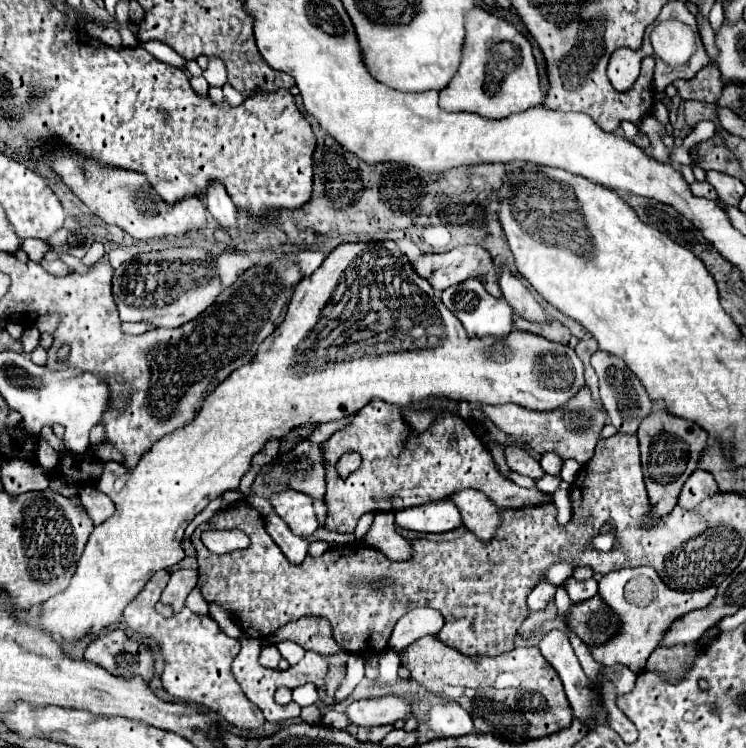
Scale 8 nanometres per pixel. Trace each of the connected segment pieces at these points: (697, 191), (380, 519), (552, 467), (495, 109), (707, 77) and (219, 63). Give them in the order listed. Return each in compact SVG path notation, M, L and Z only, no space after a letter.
M694 181L692 185L690 185L690 189L692 189L692 195L694 197L706 197L706 199L716 199L716 191L714 191L714 187L710 185L710 183L700 183L700 181Z
M392 513L376 515L372 529L364 537L364 543L384 551L384 555L388 555L392 561L408 561L408 555L412 555L412 543L392 529Z
M544 453L540 459L540 465L546 473L550 475L560 475L560 467L562 467L562 459L556 453Z
M476 7L476 11L468 15L462 63L450 85L440 91L440 107L446 111L476 113L486 119L504 119L530 107L538 107L542 99L538 69L528 39L514 25Z
M708 63L692 79L678 79L674 87L678 89L678 95L686 101L696 99L696 101L706 101L706 103L716 103L724 85L722 85L720 69Z
M216 57L208 59L208 67L204 69L204 79L212 85L212 87L222 87L227 82L227 71L224 62Z

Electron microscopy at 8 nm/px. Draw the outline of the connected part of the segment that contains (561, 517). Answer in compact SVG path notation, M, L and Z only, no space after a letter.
M562 481L561 486L553 493L553 503L558 509L558 515L556 515L556 521L560 525L566 525L572 517L572 509L570 502L570 487L571 484Z

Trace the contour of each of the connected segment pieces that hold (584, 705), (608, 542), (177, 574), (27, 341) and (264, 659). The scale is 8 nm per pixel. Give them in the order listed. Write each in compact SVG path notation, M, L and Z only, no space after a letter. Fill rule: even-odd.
M552 629L548 631L536 645L542 653L542 657L554 667L554 671L558 673L558 677L562 679L564 683L564 691L566 691L566 697L574 709L574 715L580 719L580 723L584 727L588 727L588 731L596 729L598 725L606 725L608 723L608 711L606 711L606 703L604 703L604 697L602 697L602 679L604 675L600 673L598 679L588 679L588 675L582 671L580 667L580 661L568 641L568 637L564 633L560 633L558 629ZM588 681L590 681L590 689L588 689Z
M610 521L610 525L612 525L612 531L610 533L596 535L596 537L592 537L588 541L588 547L590 549L594 549L594 551L610 551L612 549L612 545L614 545L614 523Z
M174 571L170 575L170 581L162 593L162 603L168 603L172 605L174 613L180 611L180 607L184 605L186 601L186 595L196 587L196 581L198 581L198 571Z
M28 327L26 331L24 331L24 335L22 335L22 351L24 351L24 355L30 355L36 347L38 347L38 339L40 339L40 333L38 333L38 329L36 327Z
M266 645L260 653L260 665L269 669L276 669L280 659L282 659L282 655L276 645Z

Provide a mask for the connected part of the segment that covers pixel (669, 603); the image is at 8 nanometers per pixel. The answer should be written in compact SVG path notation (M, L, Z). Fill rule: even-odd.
M652 567L612 571L602 577L598 587L600 587L598 595L614 611L614 615L620 623L620 631L616 635L612 635L610 641L590 647L590 653L598 663L605 667L620 663L629 667L636 674L644 670L648 655L656 649L656 643L660 643L660 635L664 635L664 627L668 627L668 623L672 623L672 619L678 619L680 615L684 615L688 611L706 607L716 595L716 587L714 589L708 587L702 591L670 589L668 585L664 585L664 581L658 577L656 569L652 569ZM632 579L634 579L634 583L638 581L638 597L644 597L644 601L640 601L640 603L634 603L626 597L626 585Z

